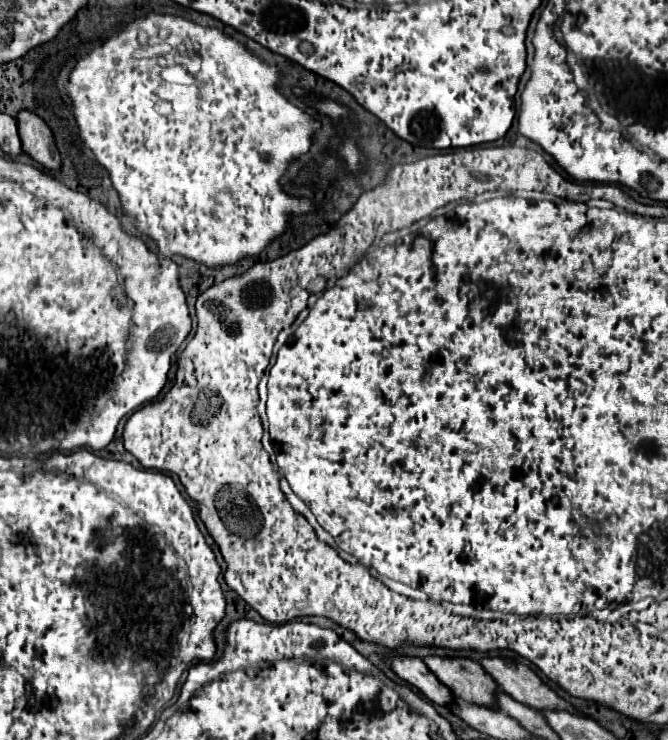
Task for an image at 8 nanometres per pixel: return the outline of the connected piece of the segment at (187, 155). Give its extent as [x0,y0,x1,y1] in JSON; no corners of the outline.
[68,12,320,268]

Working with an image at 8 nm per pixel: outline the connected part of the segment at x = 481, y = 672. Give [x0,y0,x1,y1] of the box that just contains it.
[424,656,498,708]

